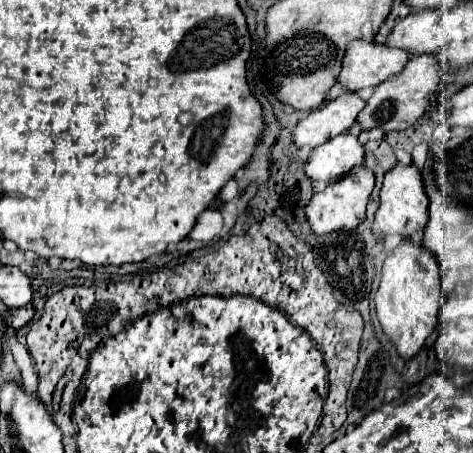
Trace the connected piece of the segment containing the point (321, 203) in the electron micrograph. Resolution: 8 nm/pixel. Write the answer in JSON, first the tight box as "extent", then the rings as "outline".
{"extent":[305,168,375,234],"outline":[[[361,168],[357,172],[351,170],[349,174],[345,174],[345,178],[339,178],[337,182],[325,186],[311,198],[311,202],[305,208],[311,230],[315,234],[329,234],[335,230],[353,230],[355,226],[359,226],[365,220],[365,208],[373,192],[373,184],[375,184],[373,172],[369,168]]]}

